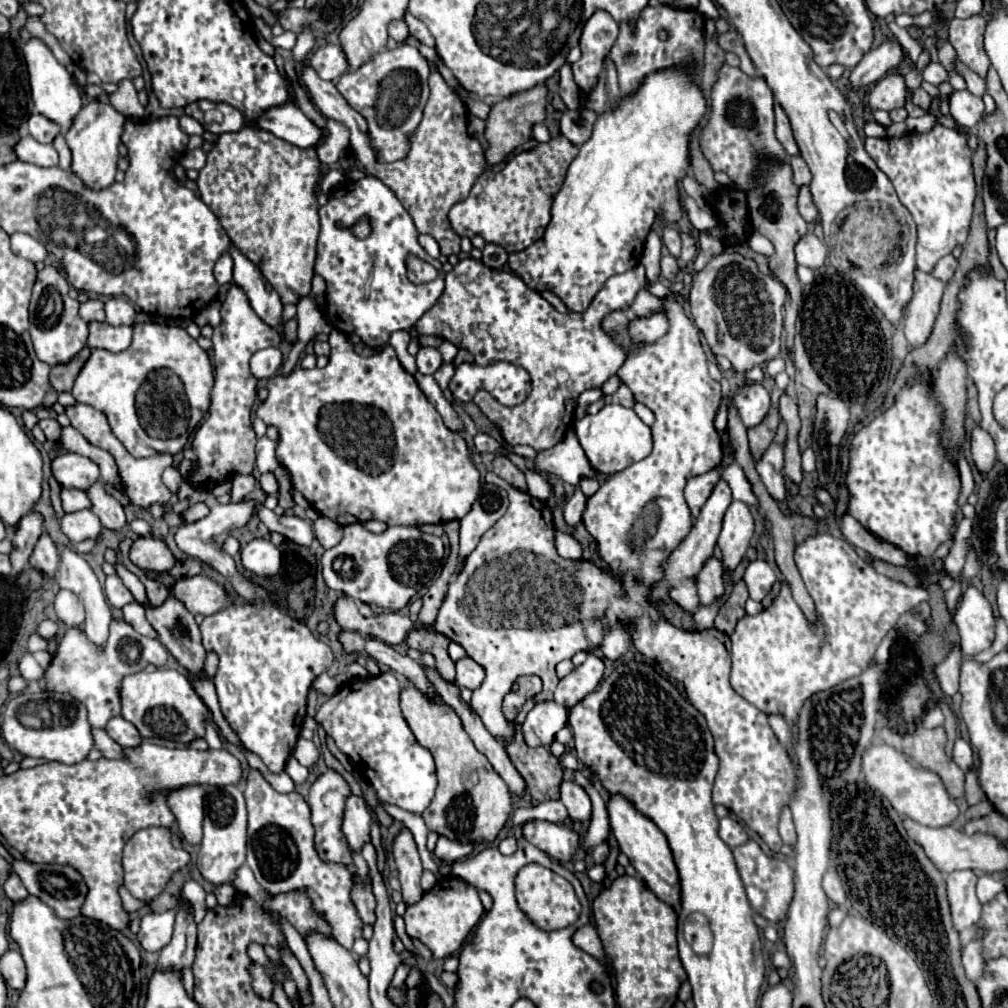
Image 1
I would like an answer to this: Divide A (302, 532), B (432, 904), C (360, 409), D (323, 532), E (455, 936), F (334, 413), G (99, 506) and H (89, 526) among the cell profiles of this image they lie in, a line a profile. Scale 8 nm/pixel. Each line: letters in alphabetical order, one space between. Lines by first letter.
A
B E
C F
D
G
H

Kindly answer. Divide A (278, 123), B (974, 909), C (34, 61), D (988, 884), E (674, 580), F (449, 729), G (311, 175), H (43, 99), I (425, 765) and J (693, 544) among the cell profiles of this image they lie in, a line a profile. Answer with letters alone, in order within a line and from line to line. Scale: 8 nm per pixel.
A
B
C H
D
E J
F
G
I

